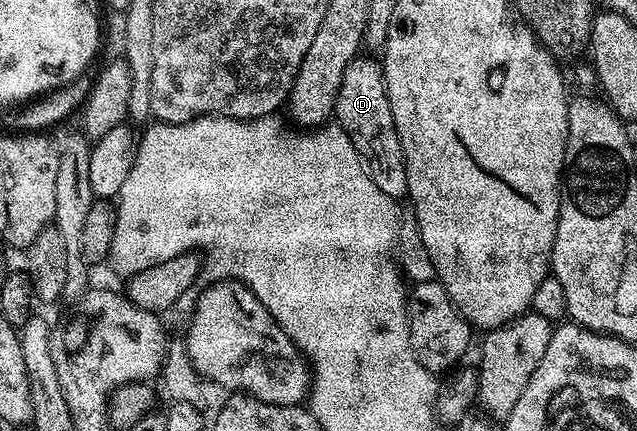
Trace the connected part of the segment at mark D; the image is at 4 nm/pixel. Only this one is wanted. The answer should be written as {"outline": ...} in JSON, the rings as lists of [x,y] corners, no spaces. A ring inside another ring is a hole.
{"outline":[[[366,55],[354,57],[341,75],[341,83],[335,96],[334,120],[349,135],[353,147],[373,183],[396,199],[407,197],[407,176],[401,151],[401,139],[397,139],[397,127],[393,123],[393,111],[389,107],[387,88],[383,82],[383,66]]]}

